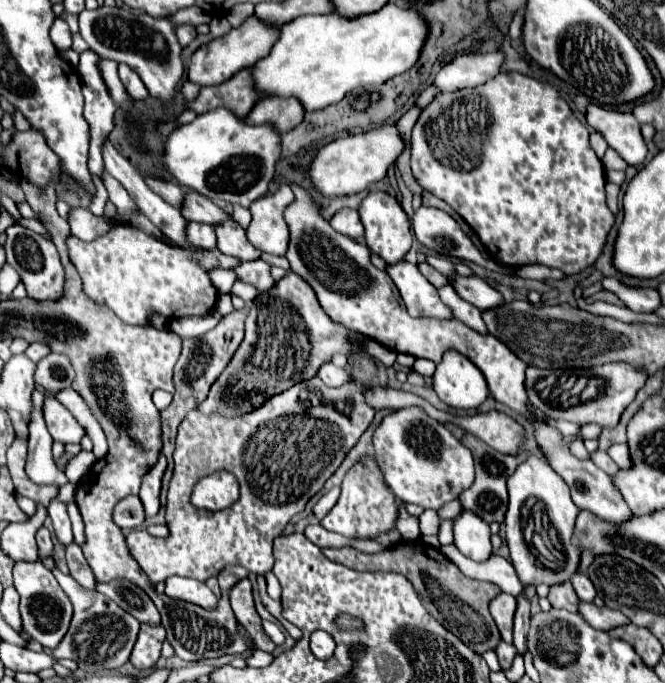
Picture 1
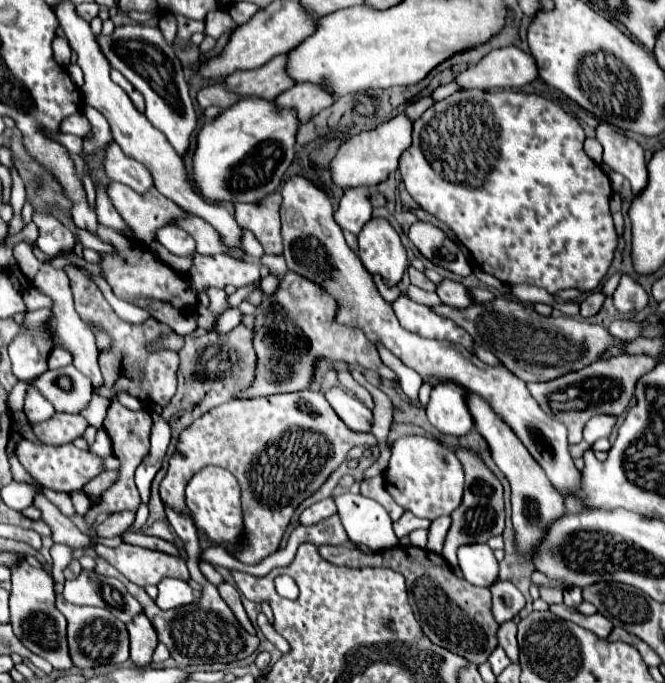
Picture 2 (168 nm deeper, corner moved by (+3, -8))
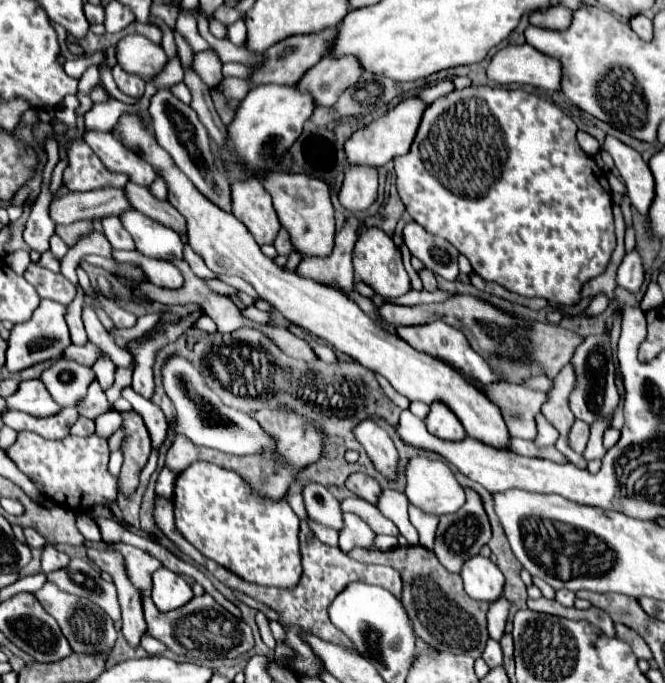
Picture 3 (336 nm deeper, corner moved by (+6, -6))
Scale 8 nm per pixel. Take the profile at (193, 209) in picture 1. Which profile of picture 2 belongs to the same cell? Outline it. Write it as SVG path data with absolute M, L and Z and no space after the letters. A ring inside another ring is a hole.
M112 181L108 185L108 195L112 197L112 205L132 227L140 243L152 243L158 229L172 225L176 219L188 215L182 207L164 197L158 189L150 189L148 193L140 195L134 189Z

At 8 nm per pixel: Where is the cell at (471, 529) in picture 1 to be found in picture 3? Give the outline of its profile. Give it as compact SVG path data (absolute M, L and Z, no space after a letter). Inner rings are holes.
M477 555L477 559L469 559L461 571L461 579L467 595L475 601L493 603L503 595L505 577L499 567L487 557Z

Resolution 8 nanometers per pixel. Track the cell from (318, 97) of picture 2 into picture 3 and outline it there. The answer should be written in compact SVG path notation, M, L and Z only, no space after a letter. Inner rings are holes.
M343 55L339 59L325 57L311 67L299 81L303 91L311 91L317 105L335 105L345 89L357 83L363 67L355 55Z

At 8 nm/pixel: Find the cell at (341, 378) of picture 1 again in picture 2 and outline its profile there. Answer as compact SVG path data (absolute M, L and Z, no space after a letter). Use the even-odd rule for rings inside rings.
M330 387L324 397L334 407L338 417L354 431L370 431L372 411L368 411L356 397L346 393L342 387Z

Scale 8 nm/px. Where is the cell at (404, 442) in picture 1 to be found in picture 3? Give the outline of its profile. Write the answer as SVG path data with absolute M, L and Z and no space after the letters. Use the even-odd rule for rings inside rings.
M413 457L407 465L407 499L425 513L455 513L465 503L465 491L443 461Z

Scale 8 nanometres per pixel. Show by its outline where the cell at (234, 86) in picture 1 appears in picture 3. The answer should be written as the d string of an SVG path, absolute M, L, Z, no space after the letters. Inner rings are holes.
M323 29L319 33L309 33L309 35L291 35L275 45L271 45L267 51L265 51L265 63L261 69L253 69L253 83L259 85L259 83L277 83L277 85L293 85L297 83L305 71L309 71L315 63L319 63L319 59L323 59L329 49L331 49L331 43L335 39L337 31L335 29Z

